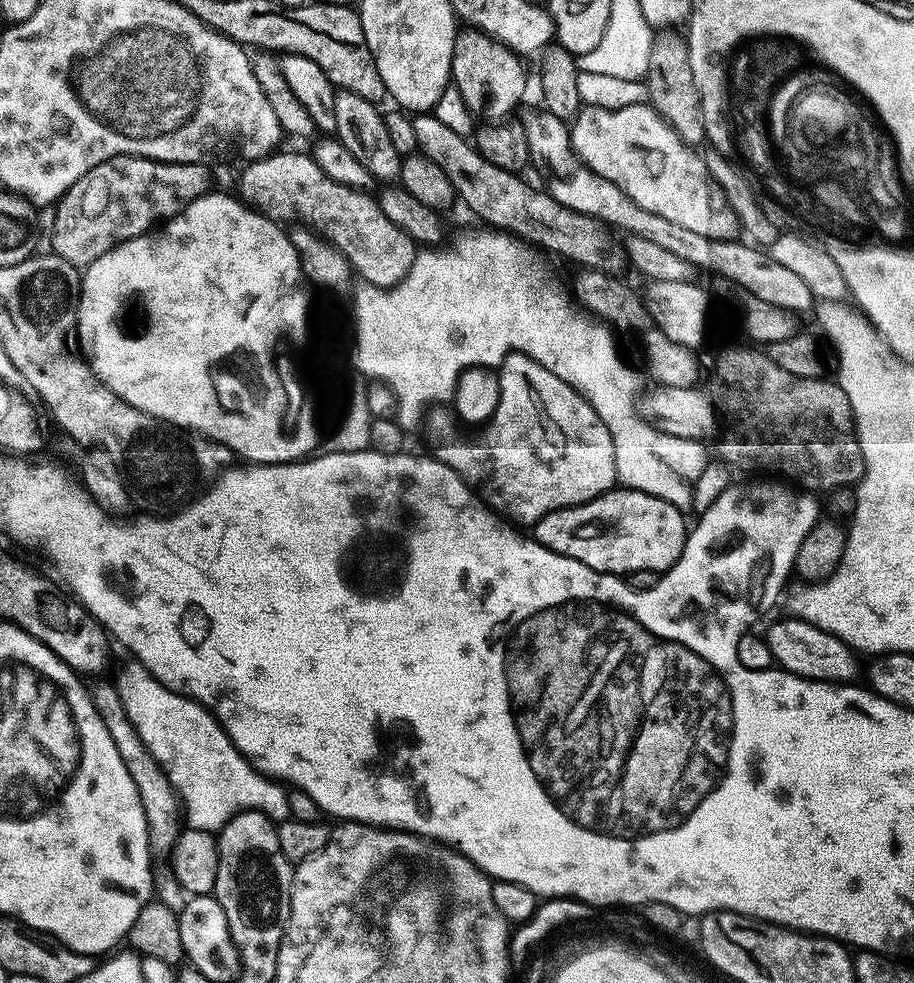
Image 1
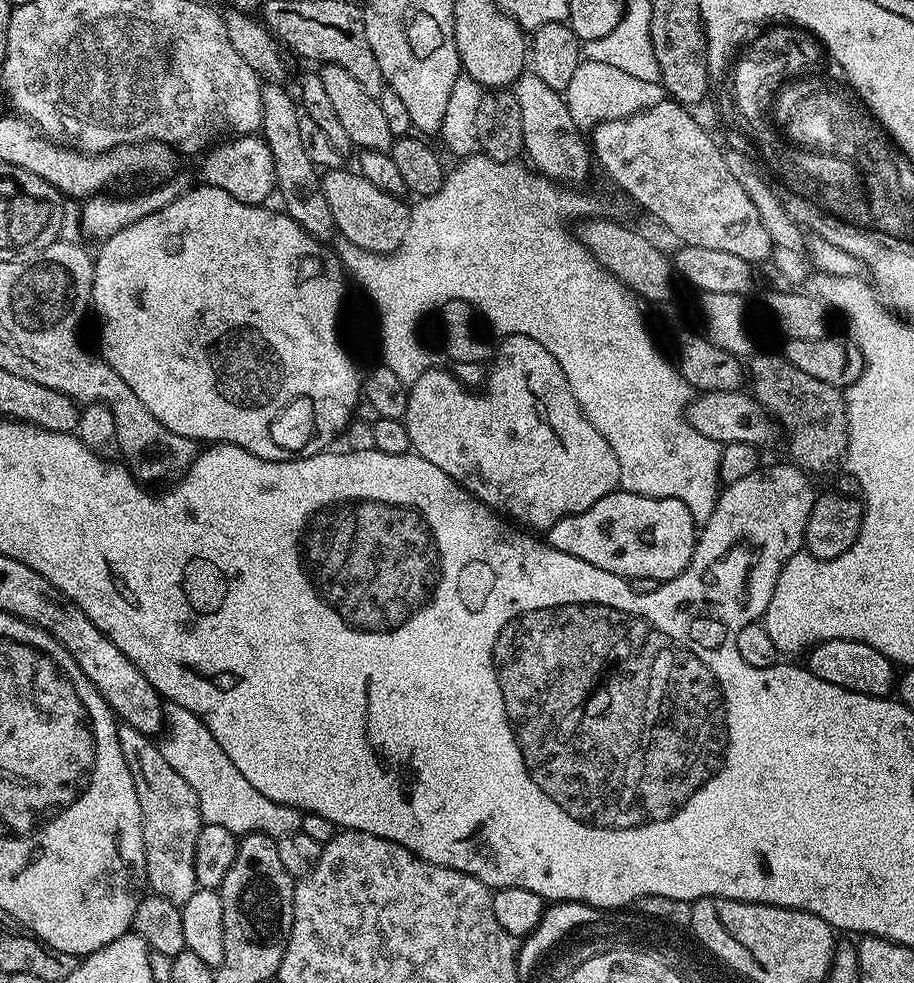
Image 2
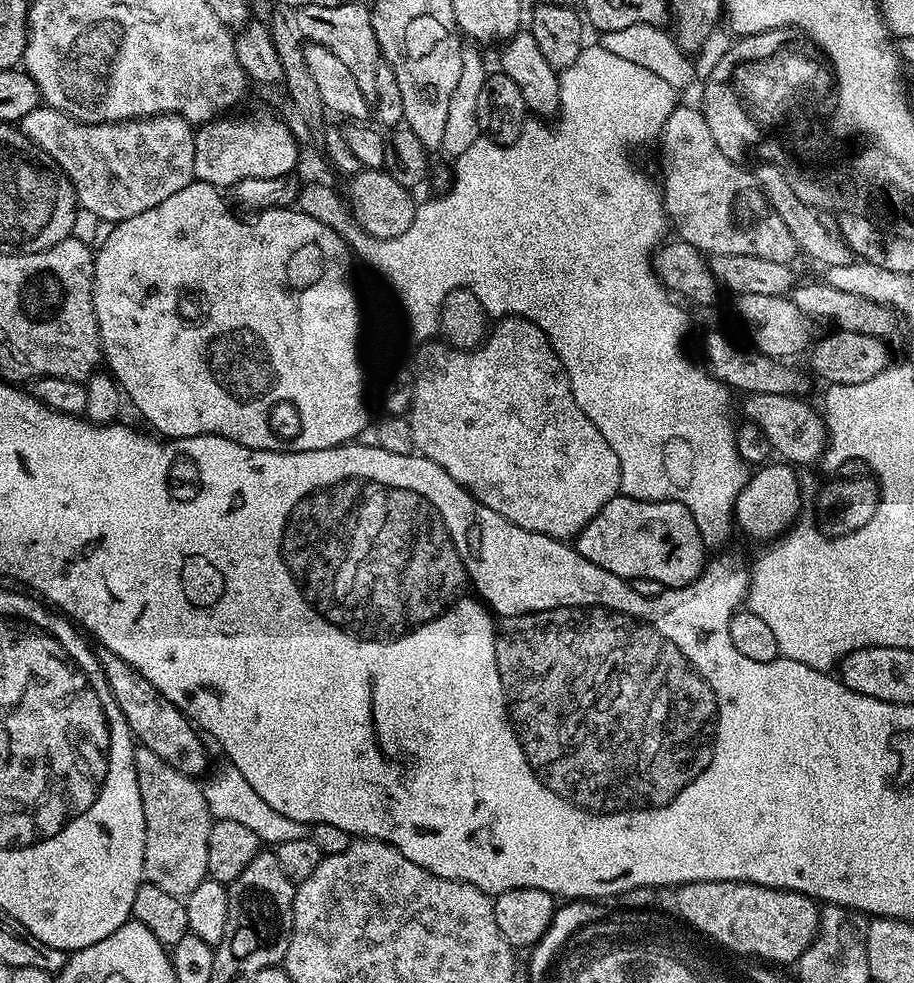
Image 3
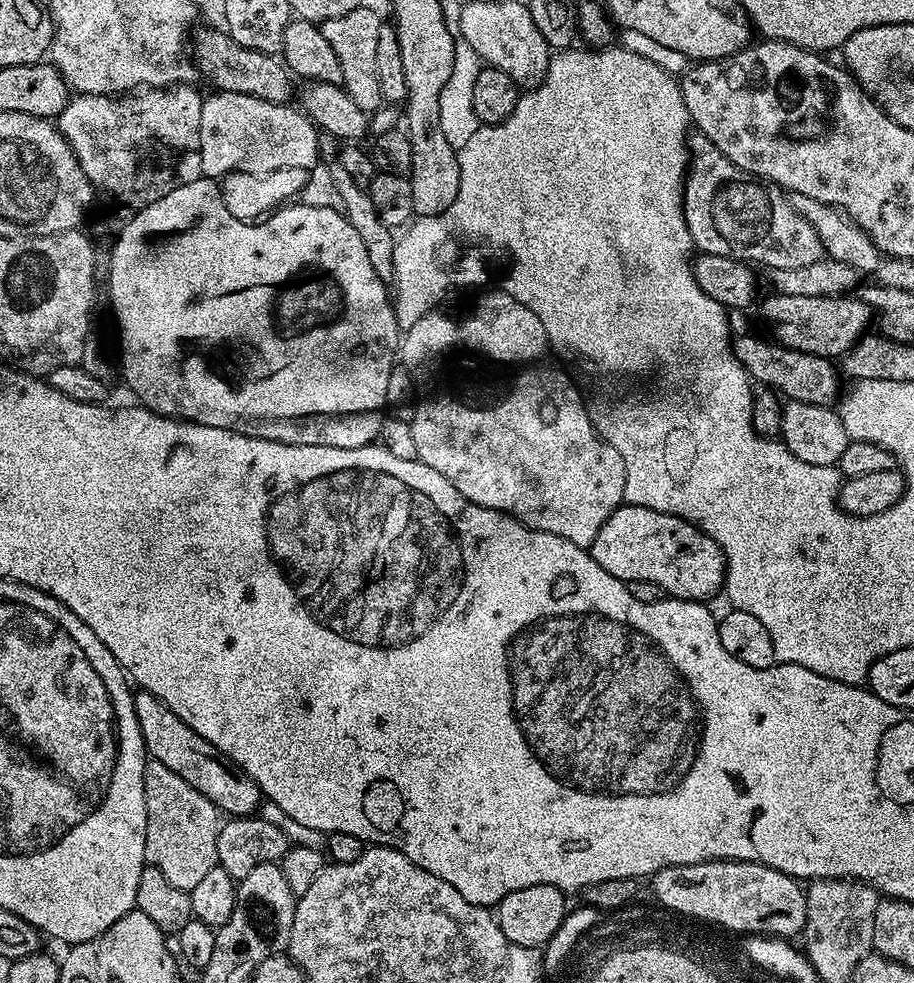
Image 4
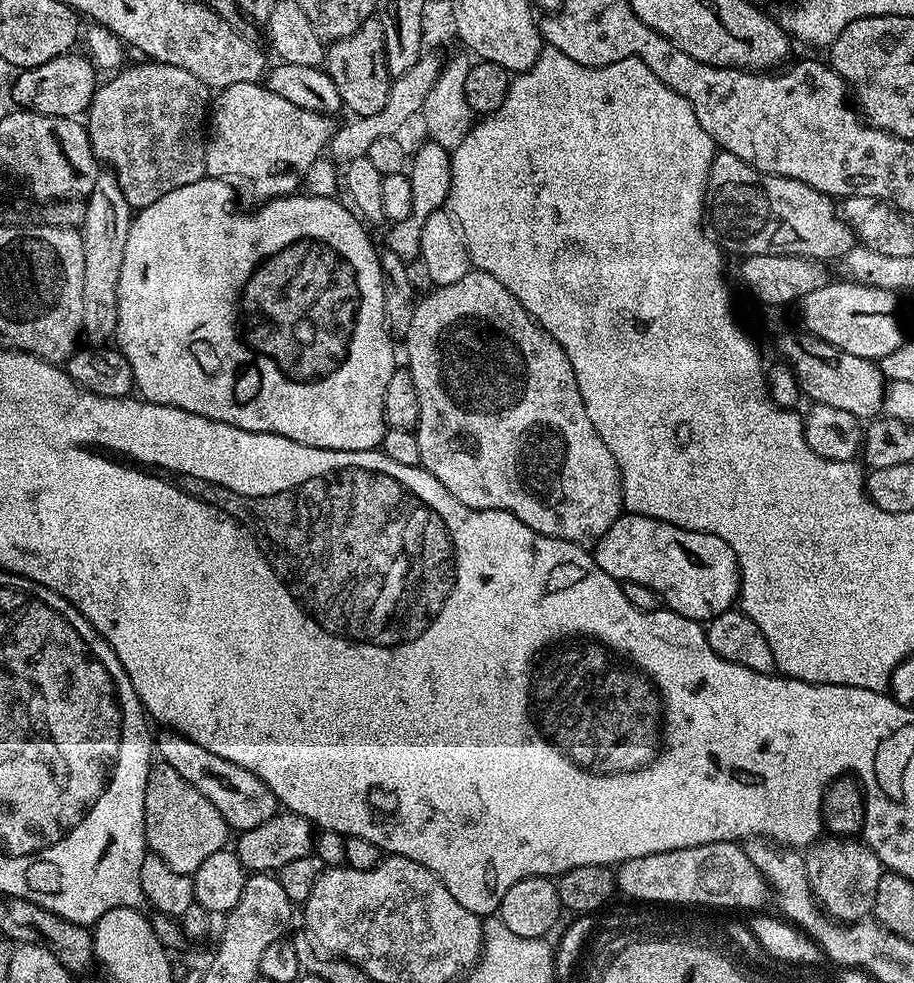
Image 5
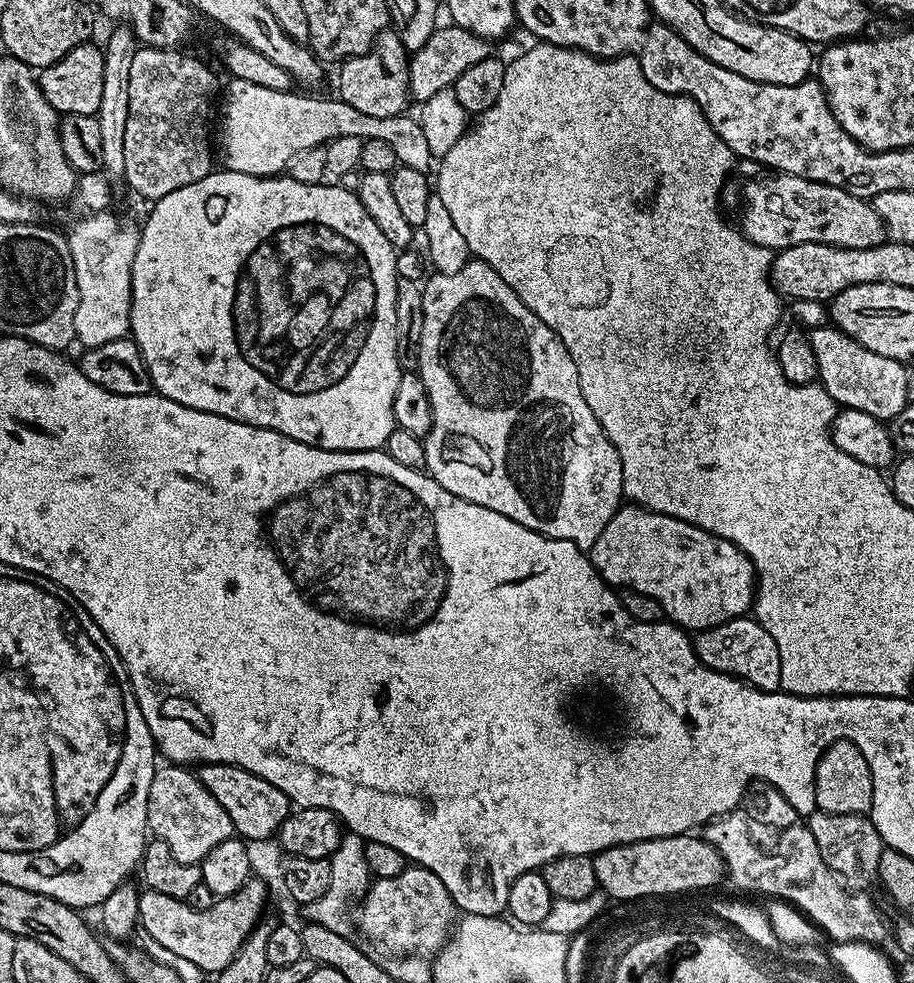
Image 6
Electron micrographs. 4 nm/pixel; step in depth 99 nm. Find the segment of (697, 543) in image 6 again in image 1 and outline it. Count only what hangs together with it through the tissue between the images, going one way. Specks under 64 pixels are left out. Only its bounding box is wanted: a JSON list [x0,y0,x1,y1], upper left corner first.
[534,486,690,578]

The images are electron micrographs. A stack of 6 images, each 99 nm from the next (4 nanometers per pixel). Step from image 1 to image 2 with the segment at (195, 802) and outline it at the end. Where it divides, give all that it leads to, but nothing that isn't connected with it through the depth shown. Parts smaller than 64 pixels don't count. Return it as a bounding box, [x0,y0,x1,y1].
[161,705,303,840]

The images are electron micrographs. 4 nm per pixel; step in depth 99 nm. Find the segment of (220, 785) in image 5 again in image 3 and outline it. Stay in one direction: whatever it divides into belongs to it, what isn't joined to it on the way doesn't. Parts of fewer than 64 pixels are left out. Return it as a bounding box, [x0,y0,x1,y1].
[98,648,209,778]

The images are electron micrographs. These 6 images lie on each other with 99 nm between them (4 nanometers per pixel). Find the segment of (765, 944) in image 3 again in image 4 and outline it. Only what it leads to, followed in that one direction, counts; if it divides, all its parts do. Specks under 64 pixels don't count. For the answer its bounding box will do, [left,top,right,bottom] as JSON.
[651,860,806,938]

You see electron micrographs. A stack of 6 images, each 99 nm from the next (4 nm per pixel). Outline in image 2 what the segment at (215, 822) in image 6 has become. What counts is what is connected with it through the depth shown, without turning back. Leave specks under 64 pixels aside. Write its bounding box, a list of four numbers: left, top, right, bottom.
[118,723,205,906]

